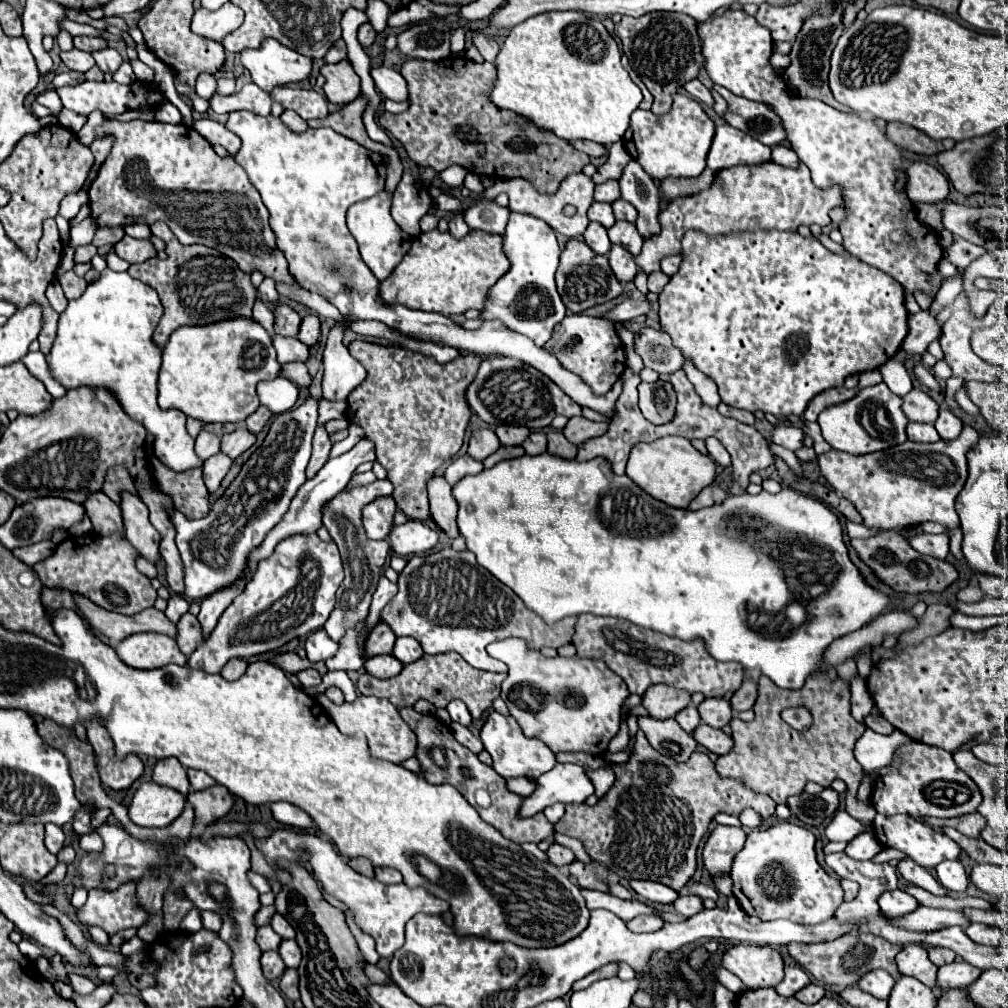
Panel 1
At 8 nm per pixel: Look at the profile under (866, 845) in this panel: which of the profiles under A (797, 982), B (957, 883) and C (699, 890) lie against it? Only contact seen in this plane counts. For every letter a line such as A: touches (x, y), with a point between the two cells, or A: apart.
A: apart
B: apart
C: apart

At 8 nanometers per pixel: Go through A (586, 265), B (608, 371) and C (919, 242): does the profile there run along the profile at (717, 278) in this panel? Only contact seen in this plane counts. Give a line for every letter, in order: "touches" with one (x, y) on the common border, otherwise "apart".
A: apart
B: apart
C: touches (876, 267)

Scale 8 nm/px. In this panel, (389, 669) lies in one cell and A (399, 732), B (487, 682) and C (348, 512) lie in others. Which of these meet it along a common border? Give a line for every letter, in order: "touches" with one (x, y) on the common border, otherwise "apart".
A: apart
B: touches (387, 678)
C: apart

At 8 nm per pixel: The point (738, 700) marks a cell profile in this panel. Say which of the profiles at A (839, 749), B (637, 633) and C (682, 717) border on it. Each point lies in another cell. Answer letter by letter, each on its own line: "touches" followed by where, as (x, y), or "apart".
A: touches (757, 692)
B: touches (740, 685)
C: apart

